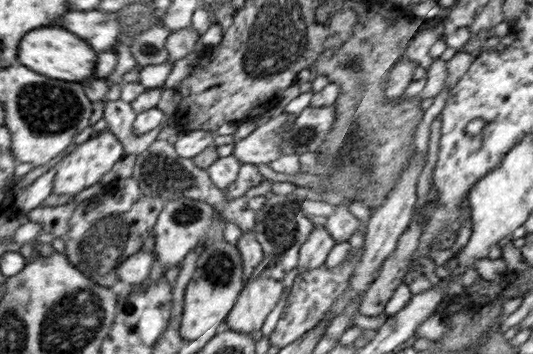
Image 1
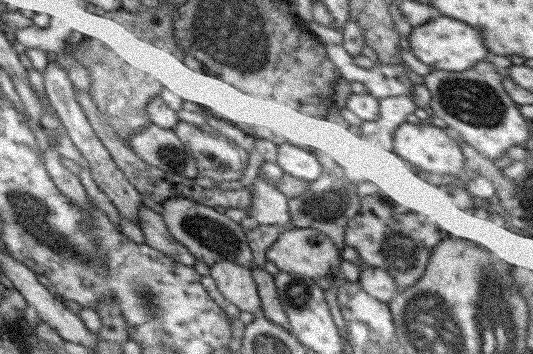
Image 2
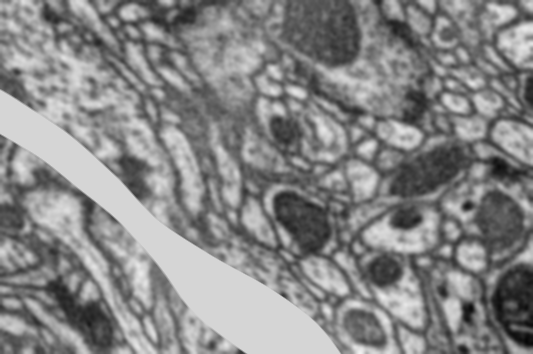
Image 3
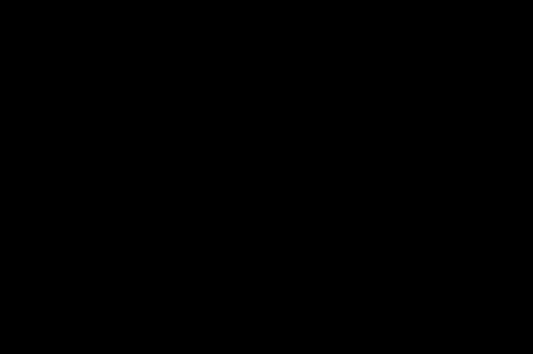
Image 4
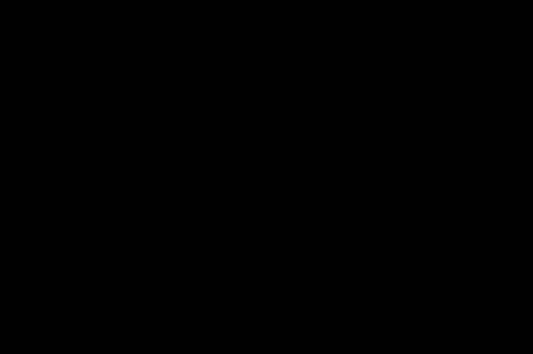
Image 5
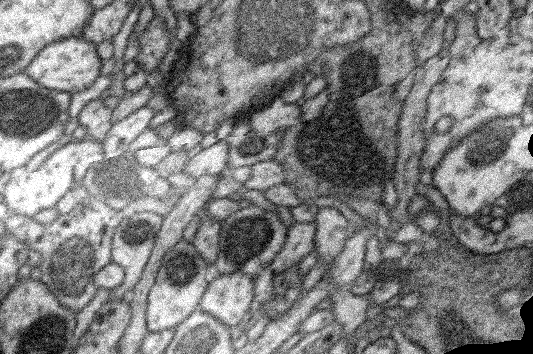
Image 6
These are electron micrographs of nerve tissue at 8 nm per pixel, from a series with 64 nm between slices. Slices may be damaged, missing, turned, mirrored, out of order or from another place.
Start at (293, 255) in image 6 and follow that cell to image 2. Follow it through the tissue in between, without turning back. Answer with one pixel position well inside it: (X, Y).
(157, 237)

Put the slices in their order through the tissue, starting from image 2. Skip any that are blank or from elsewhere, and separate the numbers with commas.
2, 3, 1, 6

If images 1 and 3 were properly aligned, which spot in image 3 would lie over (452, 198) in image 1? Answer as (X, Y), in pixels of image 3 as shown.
(134, 175)

